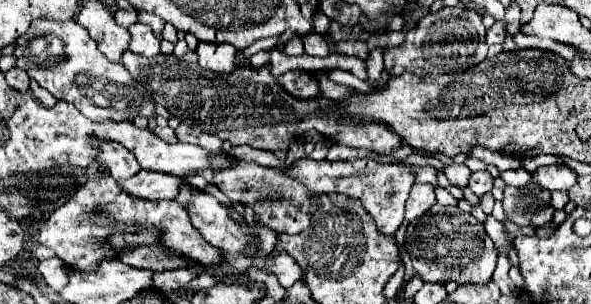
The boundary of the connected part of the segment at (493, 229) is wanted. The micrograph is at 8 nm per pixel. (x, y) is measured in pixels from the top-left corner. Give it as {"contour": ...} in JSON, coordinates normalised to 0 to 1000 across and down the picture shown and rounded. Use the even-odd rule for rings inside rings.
{"contour":[[[831,704],[821,717],[821,757],[838,789],[838,809],[844,816],[844,836],[854,829],[858,816],[865,816],[865,789],[861,789],[861,770],[858,770],[854,737],[844,730],[844,724],[838,724]]]}

